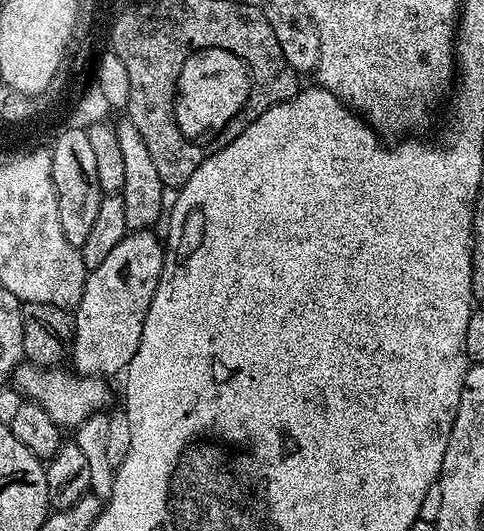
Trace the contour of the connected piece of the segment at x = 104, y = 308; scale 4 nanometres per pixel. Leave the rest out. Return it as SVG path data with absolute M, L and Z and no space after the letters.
M129 231L84 278L82 299L77 303L72 317L72 347L70 350L71 368L77 374L103 378L106 373L123 374L127 370L130 359L134 359L134 351L138 351L138 343L142 339L142 327L146 323L146 311L150 311L150 299L154 299L154 291L158 287L158 279L162 275L164 262L164 242L152 231Z

